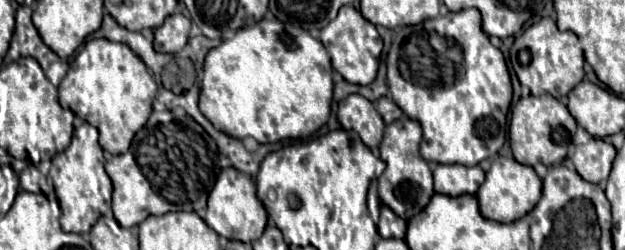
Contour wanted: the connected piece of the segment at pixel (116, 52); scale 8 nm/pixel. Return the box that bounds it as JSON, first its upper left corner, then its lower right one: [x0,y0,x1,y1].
[58,39,158,155]

